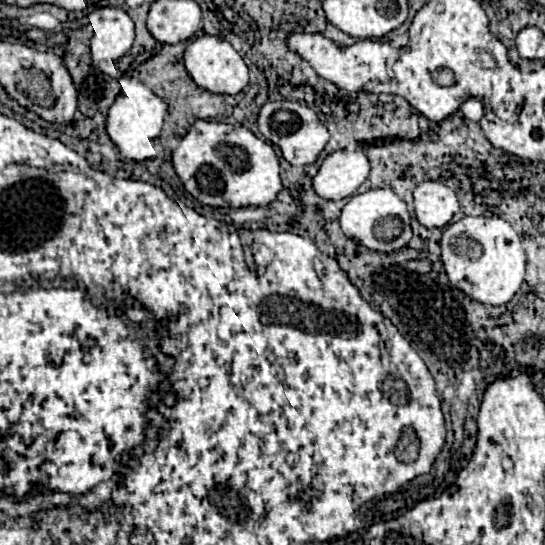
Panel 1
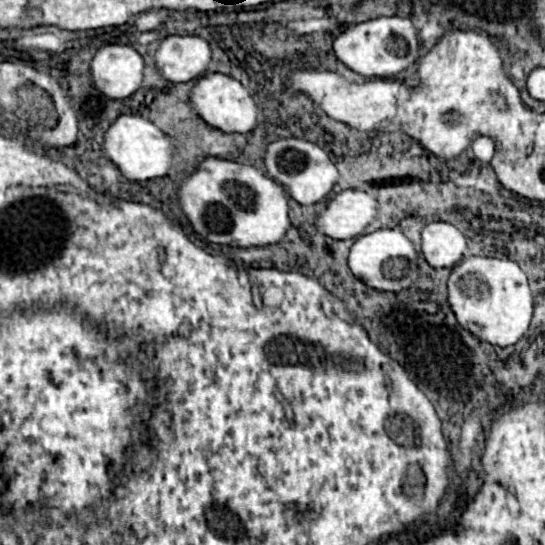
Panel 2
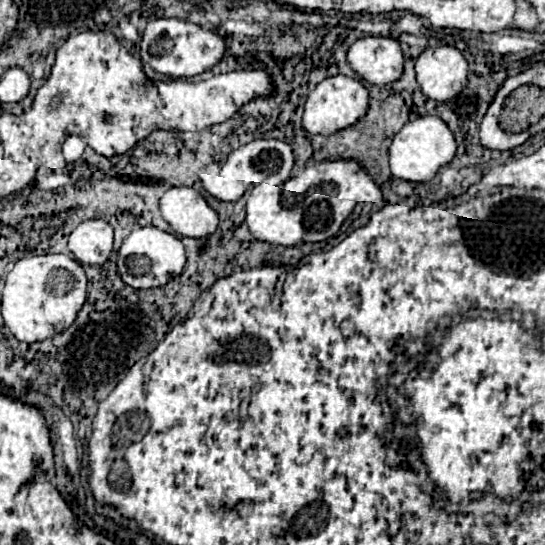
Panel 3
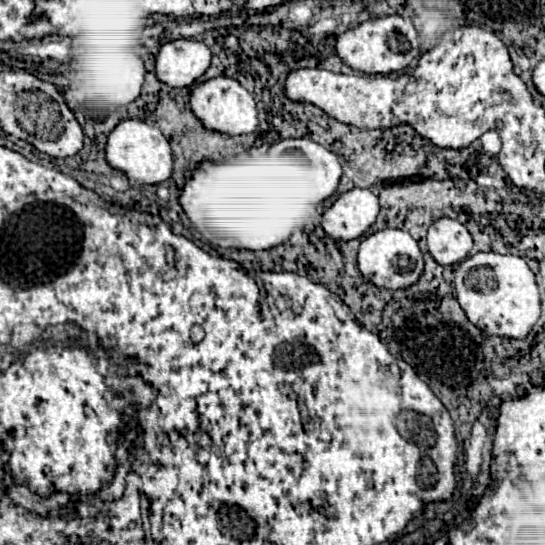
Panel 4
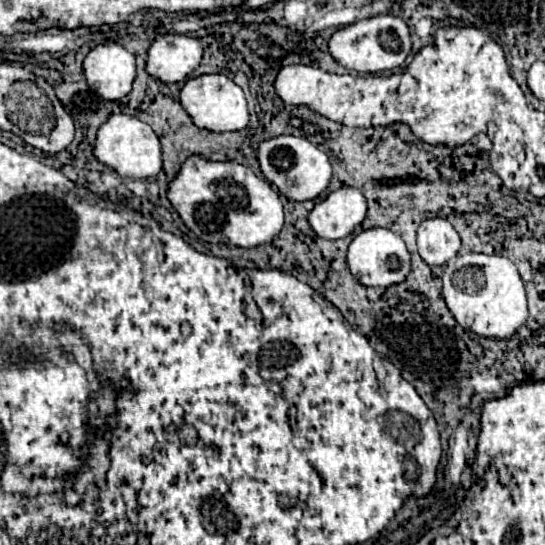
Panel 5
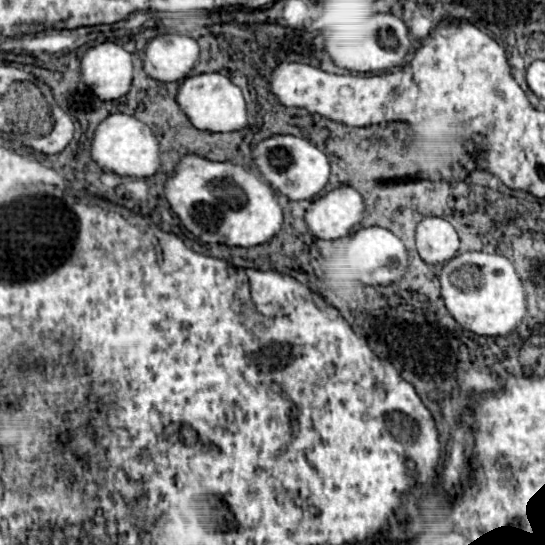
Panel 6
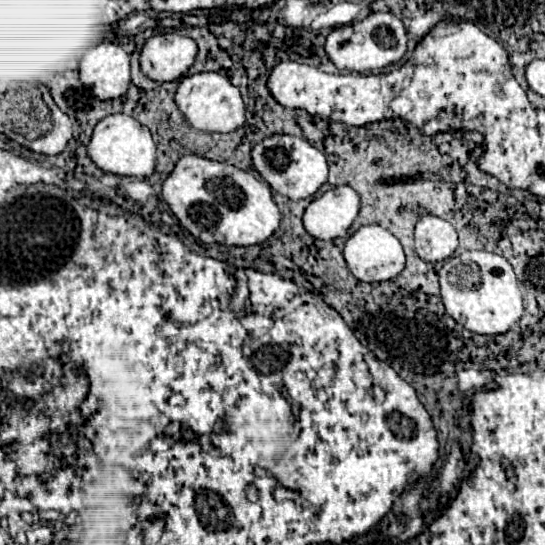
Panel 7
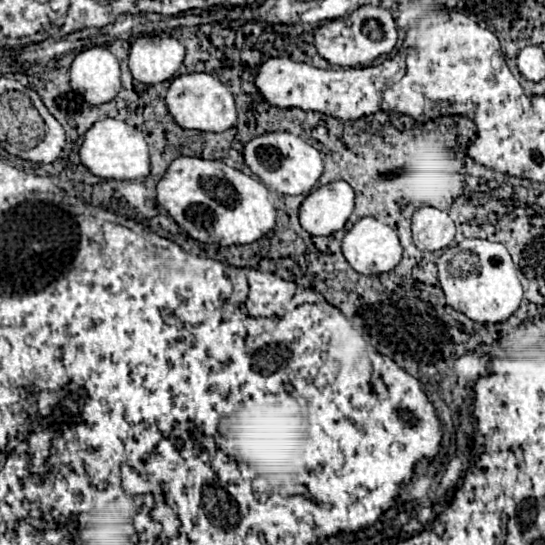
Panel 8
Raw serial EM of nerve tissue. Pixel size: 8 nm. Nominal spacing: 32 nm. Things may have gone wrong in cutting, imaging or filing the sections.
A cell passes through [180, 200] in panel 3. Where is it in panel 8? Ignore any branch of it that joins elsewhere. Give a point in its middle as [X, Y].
[324, 211]

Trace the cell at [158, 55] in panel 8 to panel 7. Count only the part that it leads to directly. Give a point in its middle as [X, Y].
[165, 57]

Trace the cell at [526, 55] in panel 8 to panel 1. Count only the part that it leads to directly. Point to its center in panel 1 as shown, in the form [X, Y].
[532, 43]

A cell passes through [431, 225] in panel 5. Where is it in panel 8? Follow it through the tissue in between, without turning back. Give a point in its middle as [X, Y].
[433, 230]

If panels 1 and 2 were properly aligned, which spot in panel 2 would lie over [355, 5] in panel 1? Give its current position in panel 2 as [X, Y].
[367, 45]

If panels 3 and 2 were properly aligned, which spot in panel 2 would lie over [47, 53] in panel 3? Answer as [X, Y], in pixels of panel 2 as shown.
[509, 51]

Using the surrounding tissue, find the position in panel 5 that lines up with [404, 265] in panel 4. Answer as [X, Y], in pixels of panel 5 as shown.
[394, 265]

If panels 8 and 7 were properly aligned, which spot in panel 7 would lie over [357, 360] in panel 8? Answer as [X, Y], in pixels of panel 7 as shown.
[353, 365]

